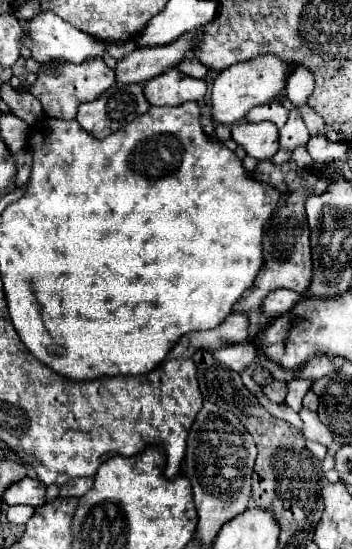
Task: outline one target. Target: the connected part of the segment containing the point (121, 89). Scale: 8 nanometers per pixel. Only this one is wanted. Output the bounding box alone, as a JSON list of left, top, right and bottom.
[76,81,150,139]

